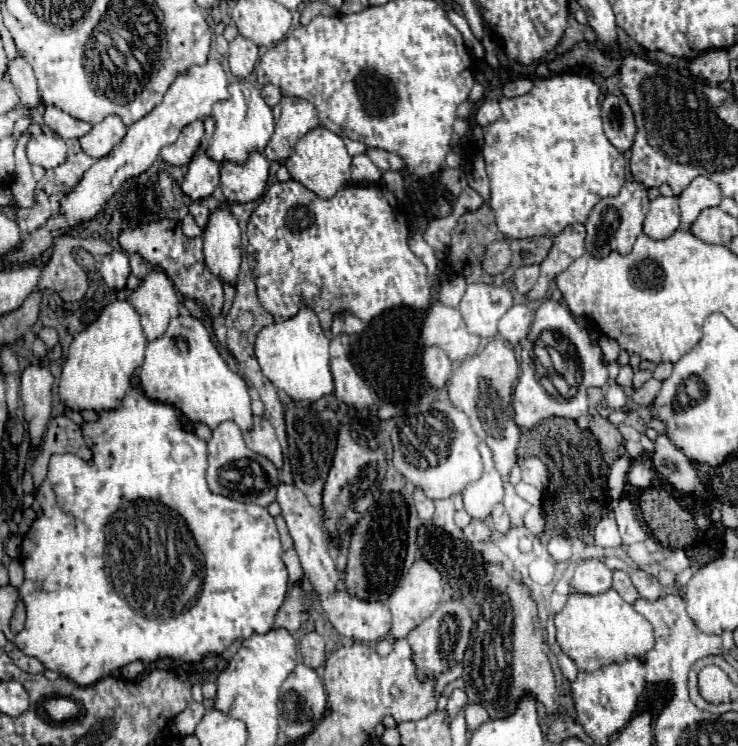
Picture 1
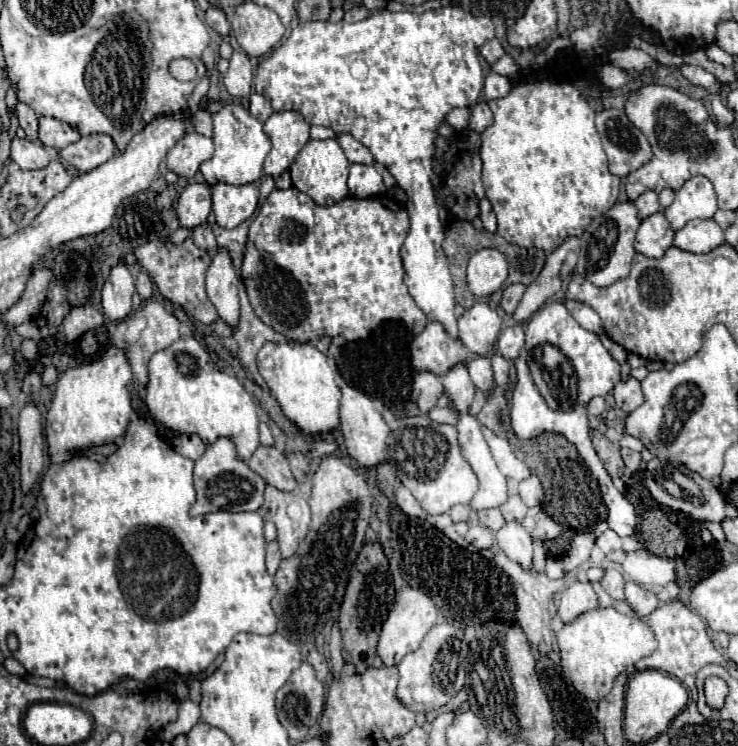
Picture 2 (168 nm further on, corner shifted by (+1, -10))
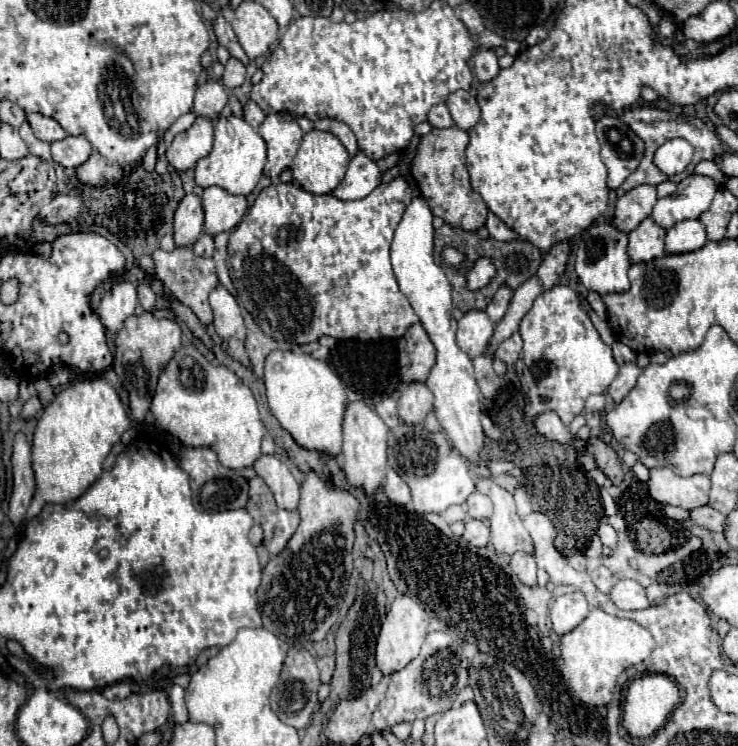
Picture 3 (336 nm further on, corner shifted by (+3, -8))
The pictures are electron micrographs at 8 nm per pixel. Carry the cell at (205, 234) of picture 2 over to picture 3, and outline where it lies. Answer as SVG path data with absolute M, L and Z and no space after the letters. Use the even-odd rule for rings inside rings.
M207 232L201 234L193 244L193 252L197 252L197 256L213 256L213 236Z

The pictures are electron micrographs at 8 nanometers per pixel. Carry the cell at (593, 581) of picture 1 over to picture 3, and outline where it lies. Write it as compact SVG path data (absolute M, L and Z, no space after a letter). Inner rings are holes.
M569 592L559 596L553 602L551 608L551 622L555 632L561 636L565 632L571 632L577 624L583 622L583 618L589 614L589 604L583 592Z

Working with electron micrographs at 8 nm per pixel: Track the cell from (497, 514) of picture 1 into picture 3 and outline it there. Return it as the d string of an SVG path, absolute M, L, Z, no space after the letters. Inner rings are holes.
M483 494L469 496L469 516L471 518L487 520L487 518L491 518L491 514L493 514L493 508L491 508L491 500L487 500L487 496L483 496Z

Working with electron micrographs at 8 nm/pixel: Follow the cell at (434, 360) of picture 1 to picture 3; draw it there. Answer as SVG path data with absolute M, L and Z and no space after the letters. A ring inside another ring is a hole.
M407 382L401 386L397 410L403 422L423 424L431 408L433 408L433 392L423 382Z

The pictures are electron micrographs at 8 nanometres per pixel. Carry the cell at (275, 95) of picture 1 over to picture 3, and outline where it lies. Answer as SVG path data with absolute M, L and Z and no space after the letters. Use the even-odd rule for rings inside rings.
M249 100L249 102L245 104L245 110L243 110L243 112L245 112L243 118L245 118L249 124L253 124L253 128L259 128L261 122L265 120L265 112L263 112L253 100Z

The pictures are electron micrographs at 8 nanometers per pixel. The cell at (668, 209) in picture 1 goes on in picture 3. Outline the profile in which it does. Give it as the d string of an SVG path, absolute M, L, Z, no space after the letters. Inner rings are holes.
M651 216L645 218L635 230L629 232L629 258L631 262L645 262L665 254L665 234Z

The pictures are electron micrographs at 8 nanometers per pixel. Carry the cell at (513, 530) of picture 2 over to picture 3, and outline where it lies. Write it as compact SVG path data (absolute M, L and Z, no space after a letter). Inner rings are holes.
M515 552L511 556L511 570L517 574L517 578L527 584L535 586L537 584L537 566L535 566L535 556L529 552Z

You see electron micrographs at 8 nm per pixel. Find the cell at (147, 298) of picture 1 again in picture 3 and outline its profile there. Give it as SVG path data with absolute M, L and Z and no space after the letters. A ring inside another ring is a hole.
M143 312L141 316L129 316L123 328L115 338L115 360L113 370L121 378L123 386L129 392L129 408L131 418L141 422L149 412L149 404L153 398L153 388L157 384L157 376L161 368L171 360L173 352L181 346L181 328L175 320L161 318L157 320L151 312Z

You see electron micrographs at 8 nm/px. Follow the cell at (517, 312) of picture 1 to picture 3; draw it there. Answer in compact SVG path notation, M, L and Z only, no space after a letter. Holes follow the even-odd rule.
M515 332L511 338L503 340L503 342L497 346L497 350L495 350L495 358L503 360L505 364L515 364L517 358L519 358L521 348L523 348L521 336L519 336L519 332Z

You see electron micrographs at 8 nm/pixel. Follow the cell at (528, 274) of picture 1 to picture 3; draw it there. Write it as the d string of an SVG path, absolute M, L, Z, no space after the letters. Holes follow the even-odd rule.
M501 286L501 288L495 292L491 304L489 304L487 310L485 310L487 316L489 316L493 322L499 322L499 320L505 316L511 298L513 298L513 290L511 290L509 286Z

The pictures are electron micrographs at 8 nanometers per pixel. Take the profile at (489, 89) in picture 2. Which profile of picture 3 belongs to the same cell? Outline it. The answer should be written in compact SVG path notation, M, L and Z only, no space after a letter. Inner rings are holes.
M477 50L473 56L473 64L475 64L475 76L481 82L489 82L501 72L501 68L497 64L497 56L493 50Z

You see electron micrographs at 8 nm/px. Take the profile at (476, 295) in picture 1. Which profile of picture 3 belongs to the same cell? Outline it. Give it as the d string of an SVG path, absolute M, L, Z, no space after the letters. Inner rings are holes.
M469 310L459 320L457 344L465 354L475 358L487 350L489 340L493 336L493 330L495 330L495 324L489 320L487 312Z

